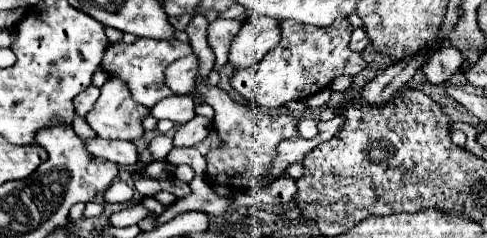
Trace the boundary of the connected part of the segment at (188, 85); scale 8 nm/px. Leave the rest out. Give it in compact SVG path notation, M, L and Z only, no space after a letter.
M194 53L188 55L188 57L182 57L180 61L174 61L168 67L166 85L174 93L190 93L194 89L194 81L198 77L198 69L200 69L200 59Z

